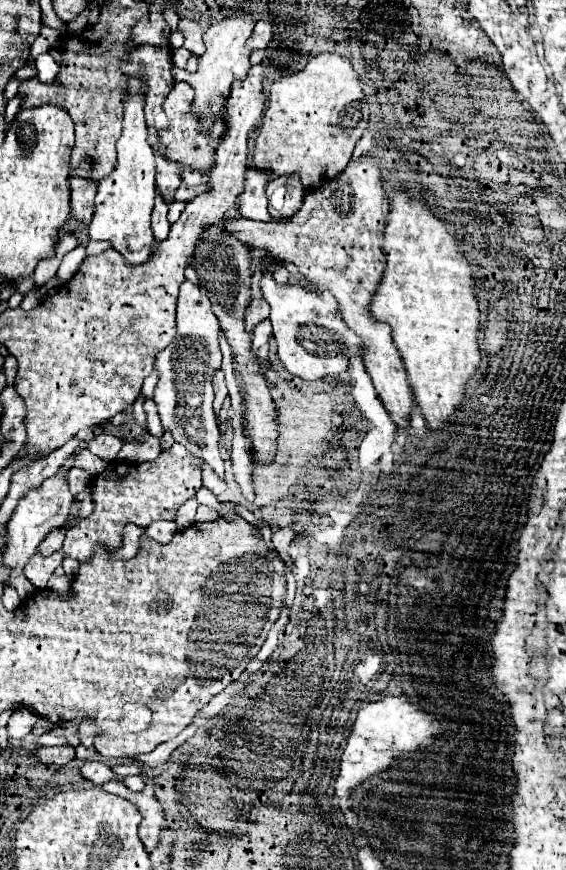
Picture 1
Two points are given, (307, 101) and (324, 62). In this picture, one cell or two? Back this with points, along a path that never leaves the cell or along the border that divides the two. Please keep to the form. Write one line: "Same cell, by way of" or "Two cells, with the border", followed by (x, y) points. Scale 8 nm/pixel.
Same cell, by way of (318, 82)

